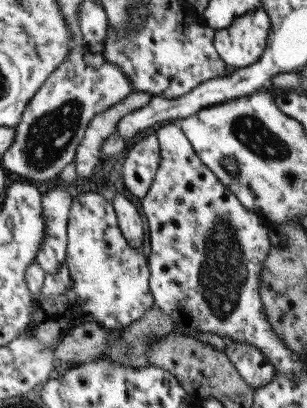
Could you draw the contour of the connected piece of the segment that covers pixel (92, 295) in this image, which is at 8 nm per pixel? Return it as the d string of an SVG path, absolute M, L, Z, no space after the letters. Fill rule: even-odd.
M78 193L72 197L66 218L67 248L65 264L69 286L62 293L45 300L42 293L32 296L32 312L24 333L46 346L58 344L69 331L84 322L96 322L108 332L115 332L142 319L153 306L149 290L147 258L141 248L131 248L122 237L113 206L97 193Z

